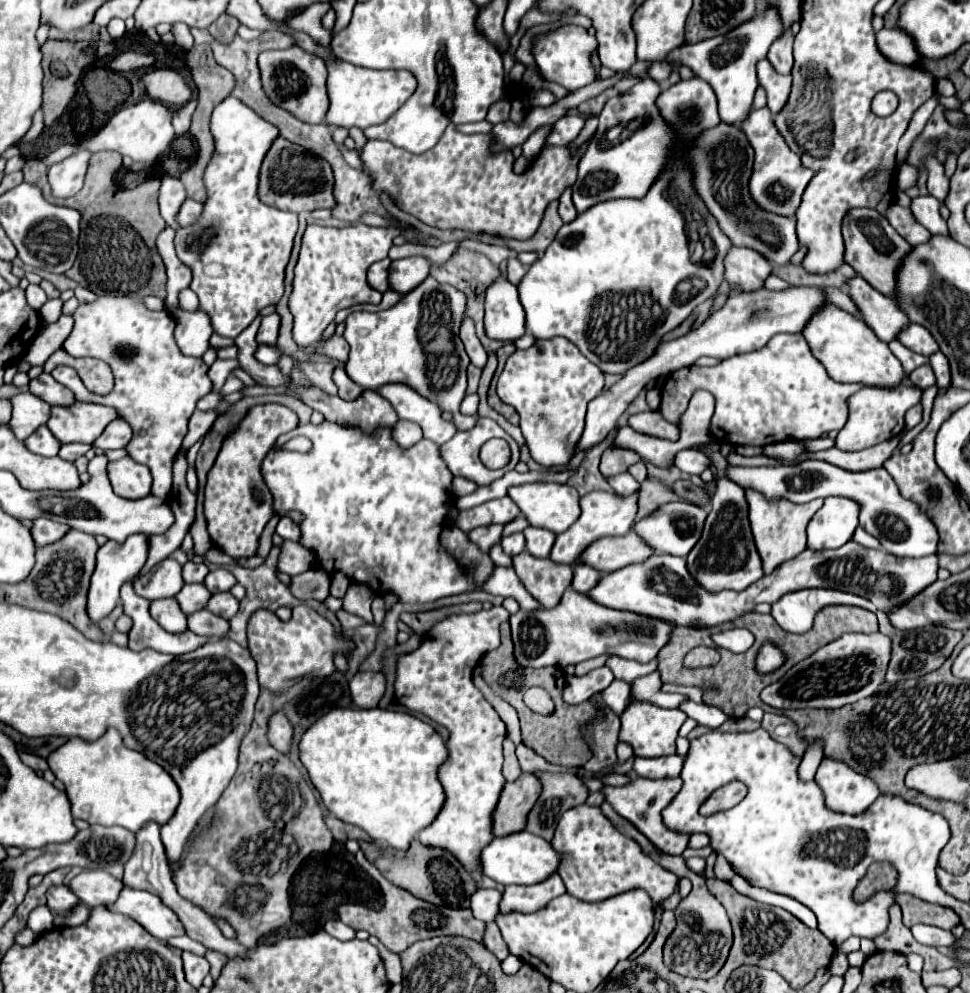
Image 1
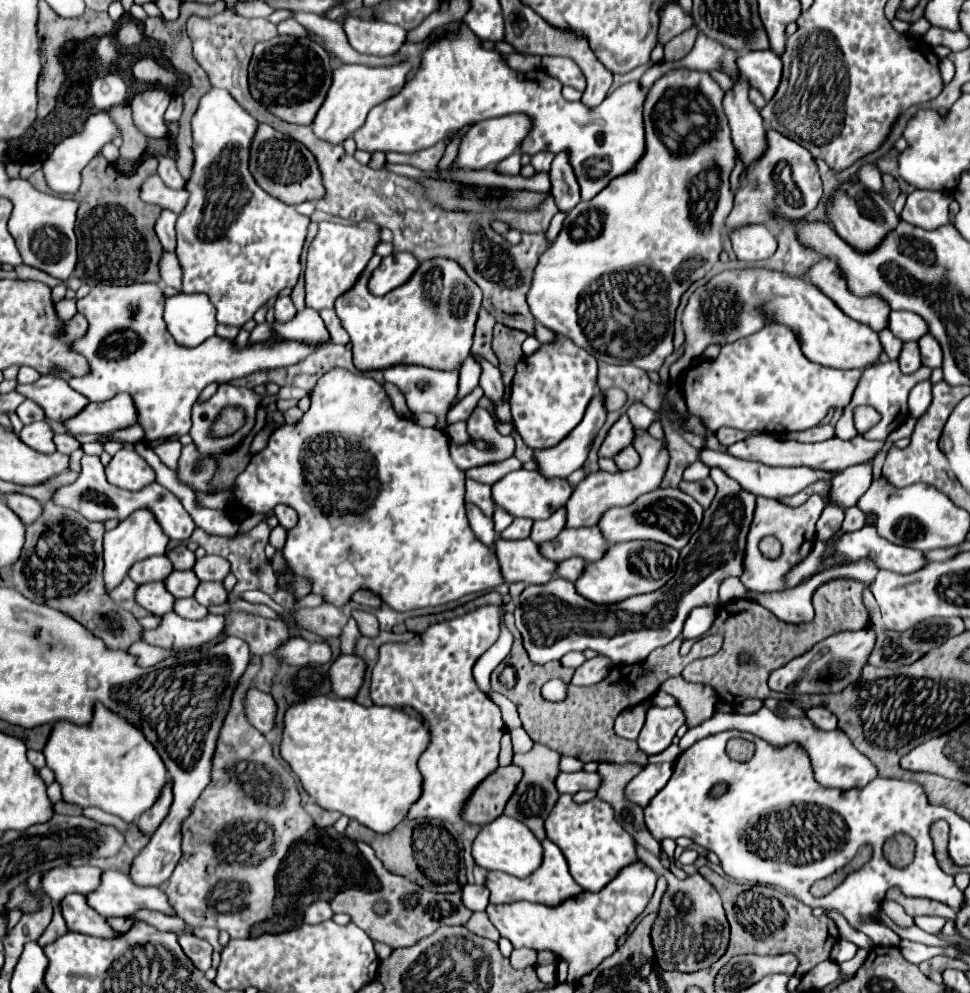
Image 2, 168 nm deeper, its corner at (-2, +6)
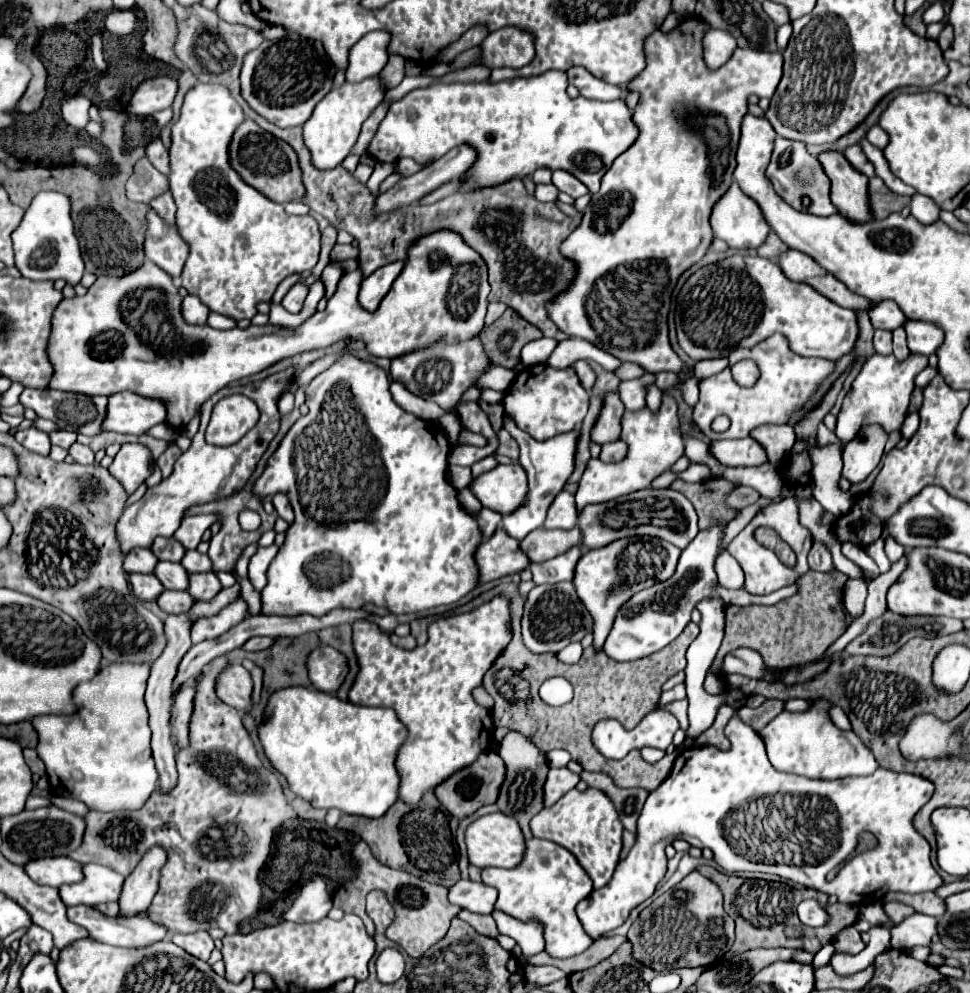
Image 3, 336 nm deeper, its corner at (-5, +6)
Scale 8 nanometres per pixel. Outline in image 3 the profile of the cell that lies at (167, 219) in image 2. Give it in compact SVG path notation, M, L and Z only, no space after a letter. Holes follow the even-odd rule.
M172 194L158 196L158 200L152 200L150 206L156 210L156 214L158 214L166 224L170 224L170 226L176 224L176 204L174 204Z

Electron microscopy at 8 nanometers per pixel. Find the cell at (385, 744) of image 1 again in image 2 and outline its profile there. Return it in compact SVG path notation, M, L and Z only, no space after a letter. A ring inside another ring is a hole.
M311 696L303 704L291 704L283 718L281 758L297 774L305 792L325 810L337 810L373 832L391 832L407 816L407 808L421 796L421 774L417 760L429 744L427 728L403 710L389 706L361 706L355 700L335 696Z

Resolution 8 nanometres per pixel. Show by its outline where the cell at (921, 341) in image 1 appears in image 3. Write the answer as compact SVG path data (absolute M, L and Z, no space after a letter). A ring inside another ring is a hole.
M884 300L884 302L878 302L872 310L870 310L870 320L874 324L874 328L884 328L884 330L896 330L896 328L902 328L908 318L906 314L898 308L898 304L894 304L892 300Z

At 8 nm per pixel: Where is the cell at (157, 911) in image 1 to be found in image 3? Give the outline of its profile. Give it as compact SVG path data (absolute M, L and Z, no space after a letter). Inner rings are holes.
M86 864L84 872L86 880L60 888L60 898L64 900L66 906L74 904L98 906L106 902L116 902L120 898L124 882L122 874L100 864Z

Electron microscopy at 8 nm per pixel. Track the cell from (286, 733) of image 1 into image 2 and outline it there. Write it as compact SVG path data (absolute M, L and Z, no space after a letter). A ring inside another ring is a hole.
M249 688L245 694L245 716L259 732L267 734L273 728L275 720L275 702L271 694Z

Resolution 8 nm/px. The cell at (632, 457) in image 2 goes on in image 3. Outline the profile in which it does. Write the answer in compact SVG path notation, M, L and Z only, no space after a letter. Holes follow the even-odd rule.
M622 440L618 442L612 442L612 444L606 444L606 448L602 448L602 454L600 454L600 460L604 462L620 462L626 458L626 444Z

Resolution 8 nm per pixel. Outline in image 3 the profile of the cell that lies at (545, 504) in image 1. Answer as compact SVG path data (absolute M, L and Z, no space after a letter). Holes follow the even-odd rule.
M500 464L480 478L474 478L470 490L484 508L506 516L528 500L528 476L520 464Z

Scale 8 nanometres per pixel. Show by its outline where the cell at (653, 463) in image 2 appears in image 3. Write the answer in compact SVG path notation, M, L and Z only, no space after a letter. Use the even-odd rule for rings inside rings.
M672 396L662 398L662 406L658 414L652 414L648 408L642 412L626 412L622 420L622 434L620 440L626 440L628 444L628 456L626 460L618 464L606 464L602 460L590 460L582 480L578 484L578 490L574 494L576 508L582 512L588 504L604 504L610 500L616 500L620 496L632 494L640 488L650 488L652 480L658 478L662 472L670 470L672 464L684 454L684 440L680 434L680 424L676 416L676 402Z

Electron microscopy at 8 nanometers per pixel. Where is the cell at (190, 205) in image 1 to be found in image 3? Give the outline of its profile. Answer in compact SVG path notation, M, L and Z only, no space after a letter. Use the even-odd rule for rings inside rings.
M146 158L138 160L138 164L134 168L134 174L130 176L130 180L126 184L128 198L134 200L134 202L146 202L146 204L150 204L154 198L162 196L164 192L170 192L168 178L162 176L150 164L150 160L146 160Z

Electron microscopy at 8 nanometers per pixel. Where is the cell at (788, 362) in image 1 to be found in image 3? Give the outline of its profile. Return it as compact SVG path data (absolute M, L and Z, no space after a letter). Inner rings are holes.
M772 334L768 340L762 340L754 348L736 348L730 352L730 364L736 364L738 360L754 360L760 378L754 386L746 388L736 384L736 380L730 374L730 368L700 380L700 400L698 406L694 406L694 422L698 422L700 430L712 440L726 440L726 438L746 438L750 430L764 426L764 424L792 424L792 420L798 414L804 414L808 410L808 402L812 396L820 390L822 382L836 370L834 362L822 360L822 358L804 358L790 350L788 340L784 334ZM716 416L728 416L732 420L730 428L722 434L714 432L710 428L712 420Z

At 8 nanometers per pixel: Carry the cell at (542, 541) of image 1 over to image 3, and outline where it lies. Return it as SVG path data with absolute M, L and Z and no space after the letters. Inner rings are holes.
M562 490L548 510L544 528L570 530L576 526L576 520L578 520L578 514L576 514L576 506L574 506L574 496L568 490Z

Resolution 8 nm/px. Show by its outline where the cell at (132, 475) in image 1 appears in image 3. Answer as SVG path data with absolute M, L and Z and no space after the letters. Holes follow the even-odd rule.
M124 444L114 456L114 478L128 494L132 494L150 474L152 470L148 450L134 444Z

